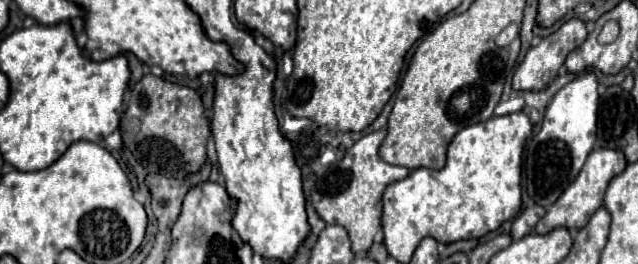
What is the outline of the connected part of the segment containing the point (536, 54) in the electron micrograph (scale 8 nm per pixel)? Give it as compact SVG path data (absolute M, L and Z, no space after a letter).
M579 18L567 20L557 32L549 34L547 38L543 38L537 46L529 48L529 52L523 58L523 62L517 66L517 70L513 74L513 88L515 90L543 90L557 76L557 70L565 62L567 54L571 50L575 50L579 44L583 44L585 38L587 38L585 22L579 20Z

